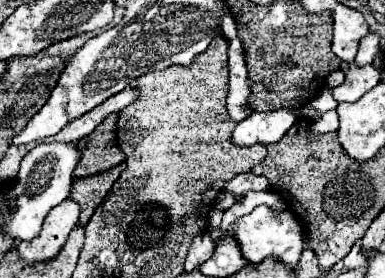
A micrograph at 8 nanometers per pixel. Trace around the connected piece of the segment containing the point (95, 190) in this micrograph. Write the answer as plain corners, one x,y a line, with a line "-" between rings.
123,166
119,168
111,168
111,170
105,170
105,172
99,172
99,174
93,174
93,176
85,176
85,178
77,178
75,184
73,184
73,192
71,192
71,198
81,206
81,218
79,218
79,224
87,224
89,218
93,216
95,208
103,202
105,194
111,190
113,182
121,176
121,170

